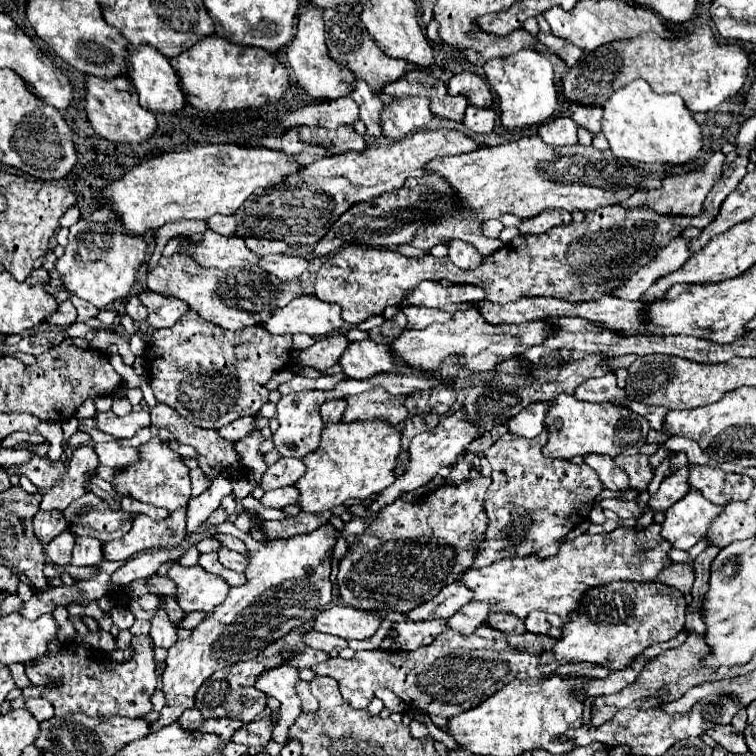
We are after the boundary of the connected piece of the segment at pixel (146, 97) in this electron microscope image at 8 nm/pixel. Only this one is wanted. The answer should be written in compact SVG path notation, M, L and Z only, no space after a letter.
M149 45L133 47L133 57L129 59L127 67L129 67L131 83L139 91L139 103L143 105L143 109L149 109L155 113L177 113L185 107L187 99L179 85L179 77L173 71L169 59L163 57L163 53L159 53L157 49L153 49Z

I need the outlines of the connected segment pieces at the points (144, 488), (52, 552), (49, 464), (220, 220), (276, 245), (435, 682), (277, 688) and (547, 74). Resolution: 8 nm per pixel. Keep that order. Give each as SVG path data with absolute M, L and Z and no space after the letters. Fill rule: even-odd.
M151 437L149 441L139 445L140 459L117 471L113 477L113 489L119 497L129 497L155 505L165 507L169 511L175 511L179 507L185 507L191 497L191 479L189 479L189 467L183 463L183 457L169 449L169 441L161 437ZM135 479L135 481L133 481Z
M63 531L59 533L59 537L55 537L51 543L45 545L45 553L53 565L65 567L71 561L73 545L75 545L75 537L69 531Z
M35 453L23 465L5 467L7 475L25 475L39 489L51 489L59 481L59 477L63 475L63 469L65 469L65 463L63 461L41 459Z
M215 215L215 217L205 219L205 223L211 231L215 231L219 235L227 235L227 237L231 237L237 227L237 221L233 215Z
M247 237L245 245L259 257L269 253L287 253L287 247L289 247L285 241L267 241L267 239L255 239L255 237Z
M481 625L471 635L457 635L453 631L441 633L433 643L439 645L427 645L415 651L357 651L351 659L329 659L313 665L311 671L315 675L333 677L339 683L343 699L353 709L365 709L373 701L375 689L385 687L407 705L429 713L431 721L439 729L445 729L451 715L469 711L513 679L539 679L557 669L557 663L539 665L541 653L555 645L555 639L547 635L507 635Z
M289 663L277 665L275 669L261 673L255 681L255 689L263 691L269 697L275 697L281 703L281 723L273 729L273 739L281 745L285 745L289 725L295 721L295 717L301 715L301 701L295 693L297 681L299 681L297 669L291 667Z
M523 49L509 57L497 57L483 65L485 79L499 99L499 119L503 127L533 127L551 119L557 107L557 89L553 83L553 67L545 55Z

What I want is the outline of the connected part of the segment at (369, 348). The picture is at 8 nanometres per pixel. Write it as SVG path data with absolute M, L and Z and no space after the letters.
M371 339L365 341L353 341L351 349L339 357L339 365L343 373L351 379L365 379L373 377L377 373L397 369L397 371L409 371L411 367L407 365L397 365L395 359L391 357L387 345L377 345Z

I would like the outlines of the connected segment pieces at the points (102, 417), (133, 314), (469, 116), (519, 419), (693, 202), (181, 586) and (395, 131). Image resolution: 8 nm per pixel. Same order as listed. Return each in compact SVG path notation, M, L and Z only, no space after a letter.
M113 411L95 413L97 429L113 435L113 437L133 437L141 427L149 427L149 413L147 411L131 411L127 417L117 417Z
M131 295L131 297L127 299L127 303L125 303L125 313L127 313L133 321L145 321L145 319L147 319L147 309L141 305L141 301L139 301L135 295Z
M469 105L463 117L463 125L473 133L491 133L495 125L495 111L491 107L477 109Z
M531 403L531 405L527 405L521 413L517 413L515 417L511 417L507 421L509 433L525 437L525 439L537 437L543 431L543 417L545 417L549 407L551 407L551 403Z
M715 151L713 157L709 159L709 163L701 169L701 171L691 171L685 175L669 175L661 181L659 189L637 189L627 201L619 203L623 209L641 209L641 207L649 207L655 209L655 213L659 215L685 215L685 217L695 217L703 211L703 199L707 197L707 193L711 191L711 187L719 181L721 175L721 161L725 161L725 153L723 151Z
M177 561L169 567L167 577L177 587L177 601L185 613L203 611L211 613L215 605L223 603L229 591L229 583L221 577L207 573L201 565L183 567Z
M427 97L395 99L391 105L385 105L381 113L383 137L391 141L399 141L405 135L413 133L415 129L427 127L431 119L433 119L433 113L429 109Z

